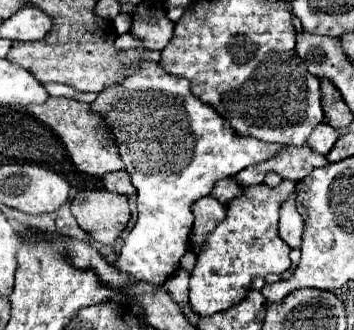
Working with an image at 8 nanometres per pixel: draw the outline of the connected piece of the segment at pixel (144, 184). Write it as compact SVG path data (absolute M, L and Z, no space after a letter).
M134 62L132 72L124 76L124 80L106 86L98 94L98 98L90 104L90 112L100 114L108 124L118 144L120 160L126 164L126 172L138 194L138 222L122 244L120 256L116 260L116 270L132 276L136 282L148 282L156 288L162 286L166 278L178 270L180 258L186 252L186 240L194 222L190 210L192 202L208 196L218 180L234 176L250 164L274 158L282 150L280 144L268 144L246 134L236 134L236 130L232 130L232 126L228 126L228 122L224 122L224 118L212 110L212 106L200 102L190 94L188 80L170 76L158 62Z

